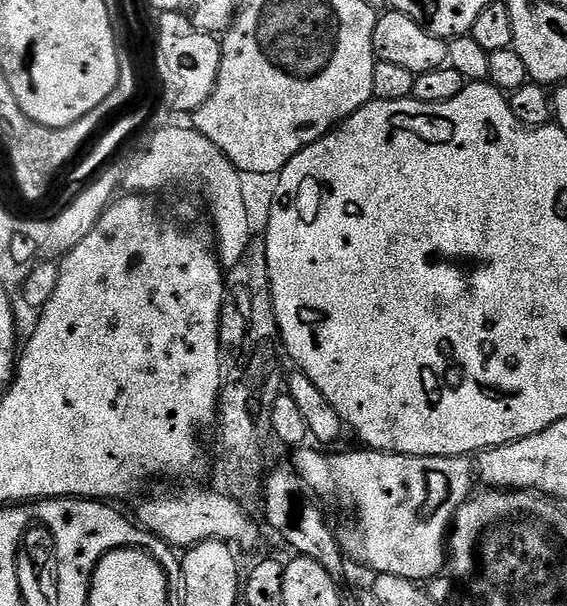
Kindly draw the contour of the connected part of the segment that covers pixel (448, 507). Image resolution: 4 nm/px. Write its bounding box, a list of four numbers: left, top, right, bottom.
[290,445,473,581]

